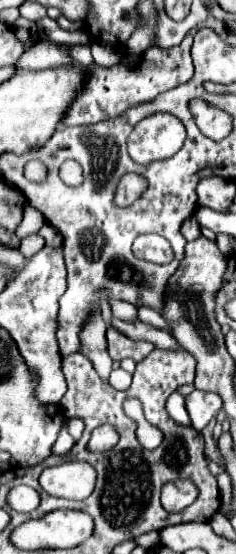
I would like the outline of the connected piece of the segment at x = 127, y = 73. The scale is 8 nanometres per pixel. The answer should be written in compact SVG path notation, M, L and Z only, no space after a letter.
M193 30L185 36L185 40L173 48L149 48L145 56L141 56L137 68L125 68L125 66L113 66L113 68L101 68L91 66L87 70L89 78L77 100L71 104L69 114L65 116L65 126L87 126L97 124L101 120L117 118L127 108L151 102L161 92L167 92L179 84L185 84L193 76L193 60L191 60L191 44L193 44Z

